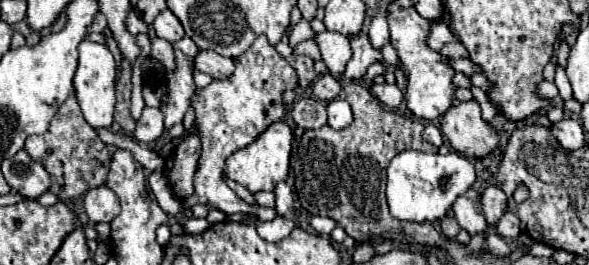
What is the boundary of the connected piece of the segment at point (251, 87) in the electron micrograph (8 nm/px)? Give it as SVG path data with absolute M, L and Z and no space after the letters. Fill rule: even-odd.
M259 35L251 45L251 49L243 53L235 63L237 63L235 73L229 79L213 81L205 89L199 89L191 99L195 107L197 129L203 141L199 169L195 173L193 197L197 197L197 203L215 207L225 215L245 213L245 215L255 215L259 221L271 221L273 217L277 217L277 211L263 205L249 205L243 199L239 199L223 183L219 169L225 169L225 159L233 151L253 143L257 135L265 131L267 125L279 121L285 115L285 105L281 95L285 89L297 87L297 73L291 65L287 65L283 57L277 55L277 51L267 43L265 35Z

